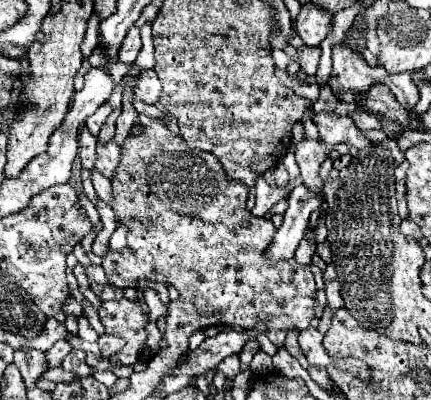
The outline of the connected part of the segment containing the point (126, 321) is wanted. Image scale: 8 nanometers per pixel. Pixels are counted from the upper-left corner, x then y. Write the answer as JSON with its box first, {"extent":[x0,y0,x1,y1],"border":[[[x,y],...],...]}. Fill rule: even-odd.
{"extent":[99,298,149,366],"border":[[[121,298],[103,302],[99,308],[99,316],[107,334],[125,340],[123,350],[113,354],[109,360],[119,362],[121,366],[133,366],[143,352],[141,344],[147,342],[145,326],[149,324],[149,316],[143,312],[141,300]]]}

